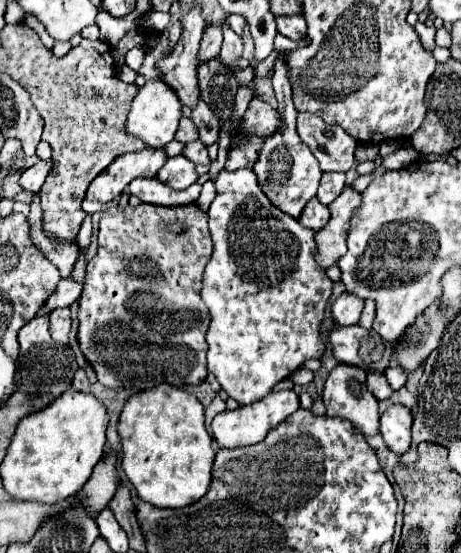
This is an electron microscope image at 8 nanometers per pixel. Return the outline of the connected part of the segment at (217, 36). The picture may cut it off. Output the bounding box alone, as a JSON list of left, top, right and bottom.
[198,24,222,64]

